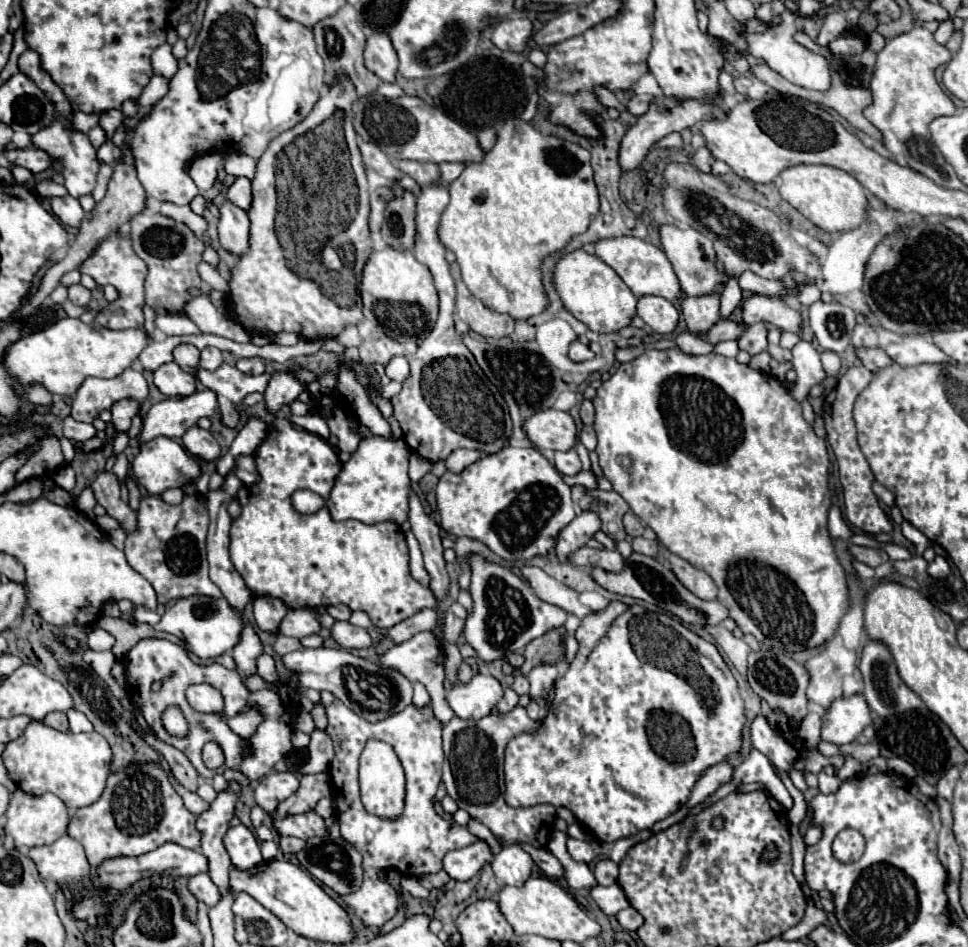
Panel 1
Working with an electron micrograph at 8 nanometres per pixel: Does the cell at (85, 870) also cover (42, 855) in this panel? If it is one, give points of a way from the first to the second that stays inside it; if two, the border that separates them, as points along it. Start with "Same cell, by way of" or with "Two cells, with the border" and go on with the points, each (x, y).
Same cell, by way of (57, 858)

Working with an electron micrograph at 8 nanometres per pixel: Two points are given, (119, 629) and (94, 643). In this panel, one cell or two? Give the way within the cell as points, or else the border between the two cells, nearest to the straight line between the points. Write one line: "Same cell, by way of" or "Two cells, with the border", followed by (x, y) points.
Two cells, with the border (94, 627), (106, 630), (109, 634), (111, 634), (111, 636), (115, 638), (115, 644), (111, 651)

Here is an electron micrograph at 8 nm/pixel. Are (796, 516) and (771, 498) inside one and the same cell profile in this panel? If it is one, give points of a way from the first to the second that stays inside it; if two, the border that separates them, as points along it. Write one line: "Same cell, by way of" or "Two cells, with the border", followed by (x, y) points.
Same cell, by way of (786, 505)

